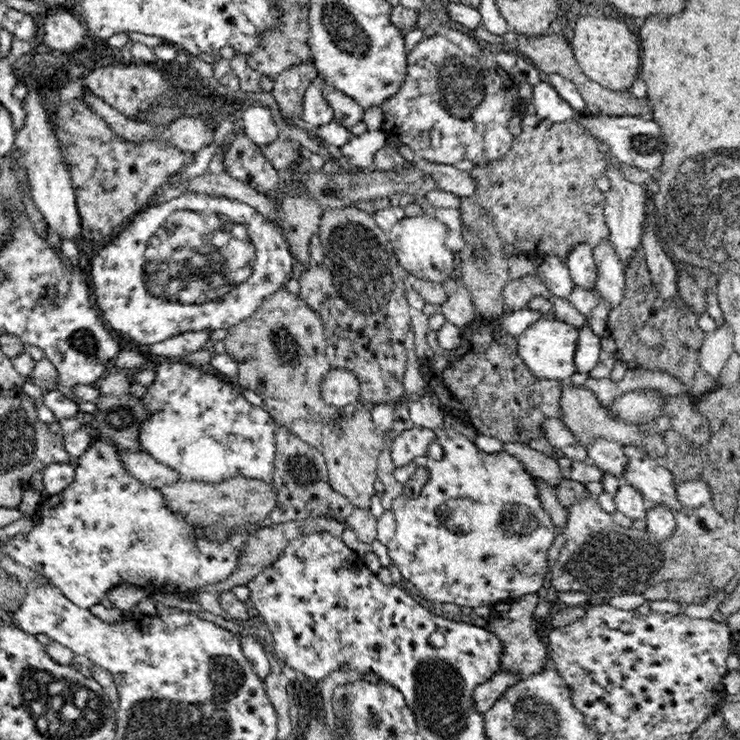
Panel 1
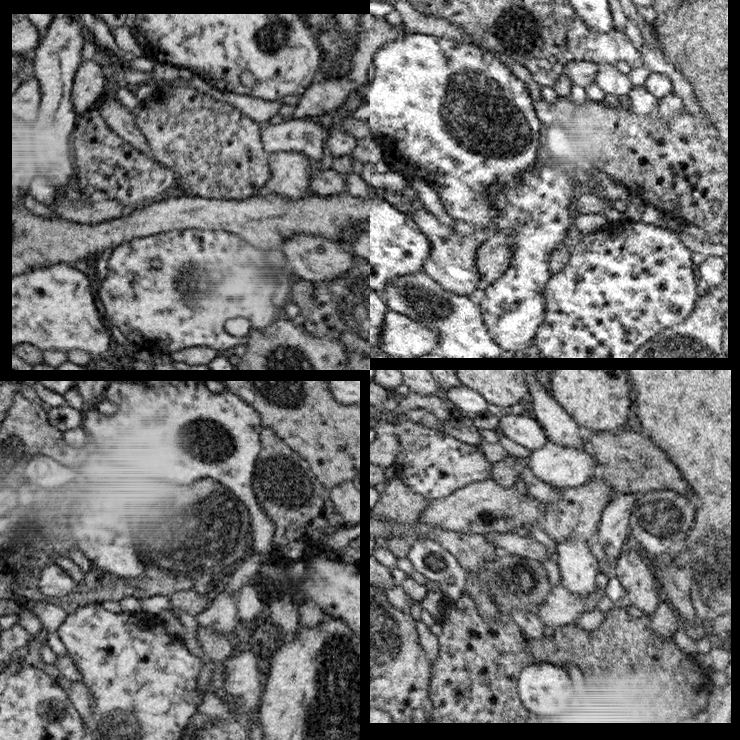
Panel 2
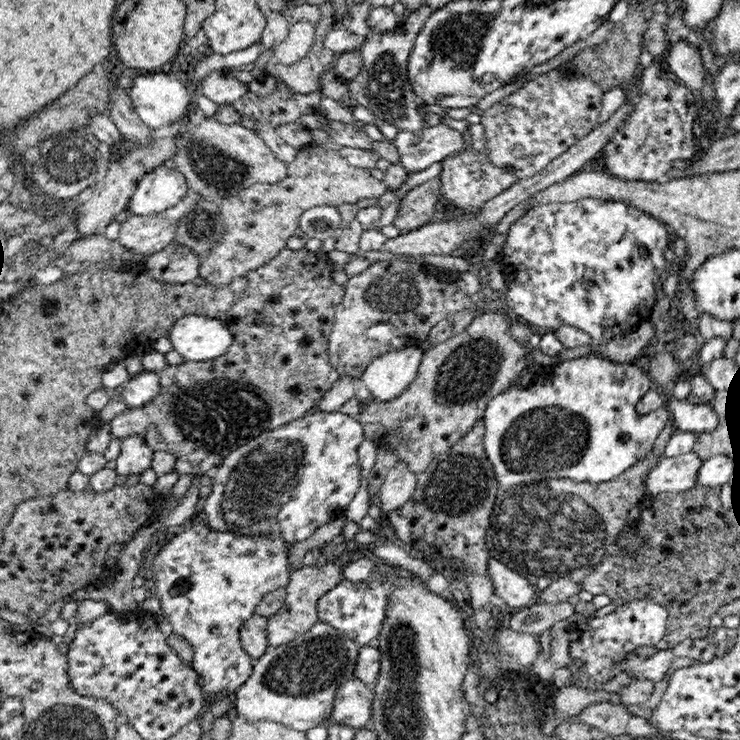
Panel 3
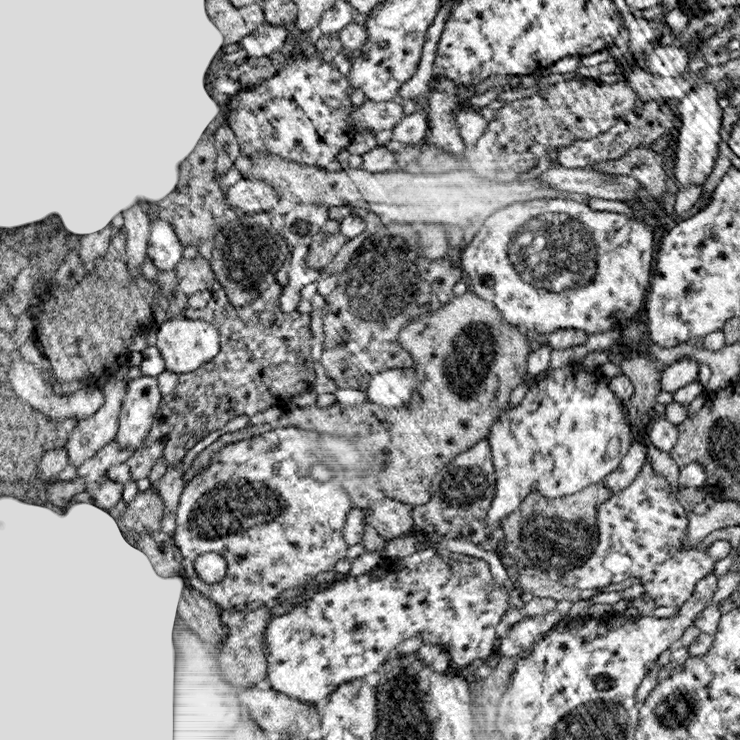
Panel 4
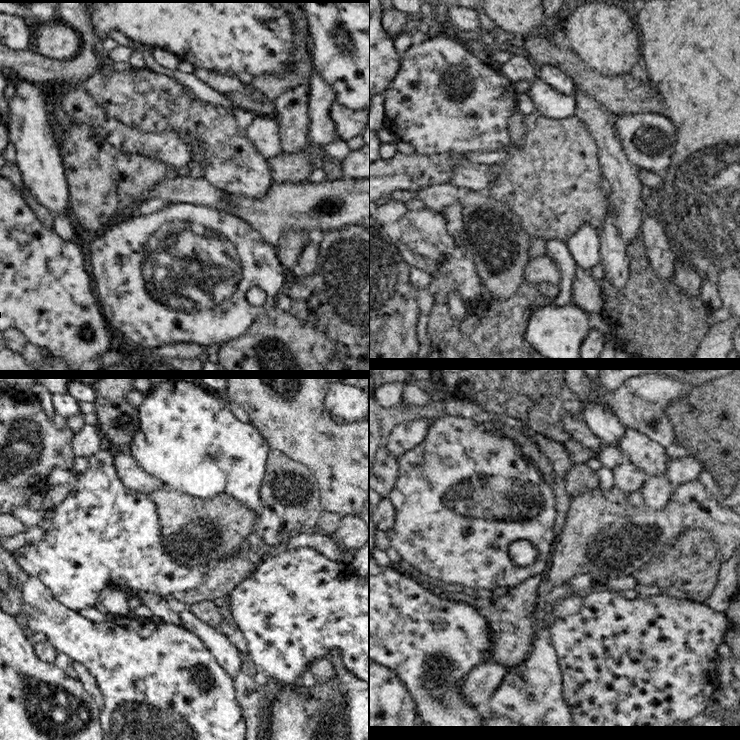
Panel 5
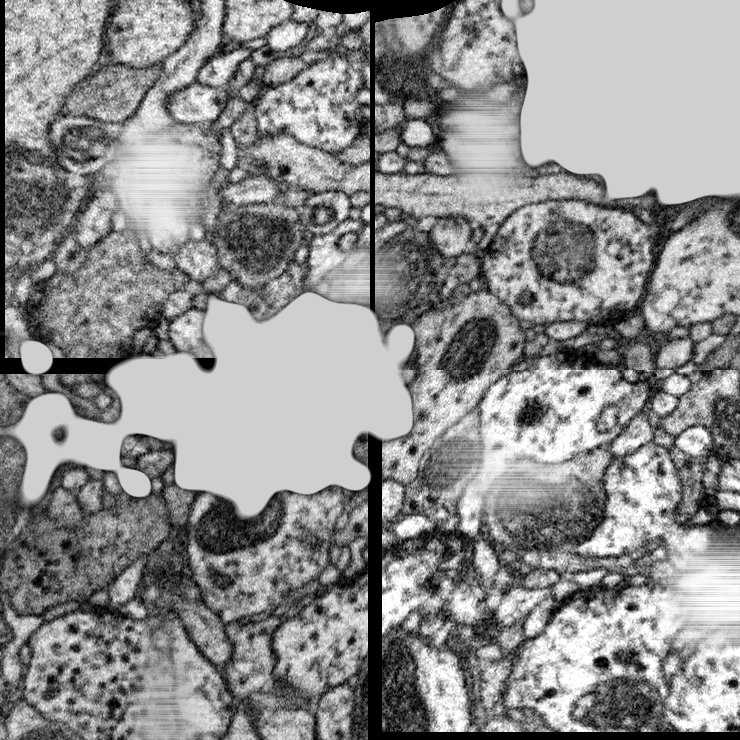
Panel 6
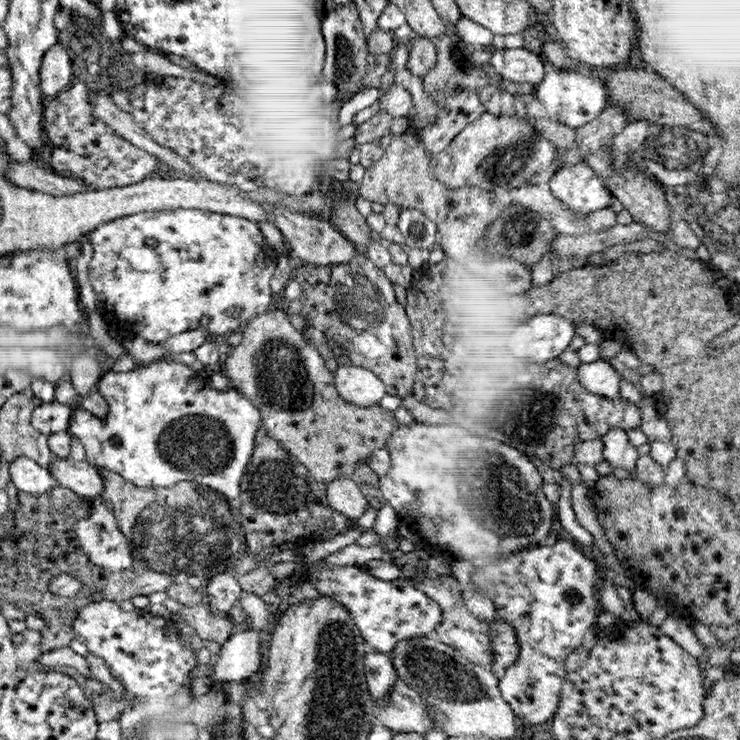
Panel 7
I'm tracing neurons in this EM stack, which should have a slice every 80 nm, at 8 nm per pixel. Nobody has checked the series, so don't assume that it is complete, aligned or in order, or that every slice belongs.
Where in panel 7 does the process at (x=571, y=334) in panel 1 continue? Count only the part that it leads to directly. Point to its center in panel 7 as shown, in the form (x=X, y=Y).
(x=540, y=340)

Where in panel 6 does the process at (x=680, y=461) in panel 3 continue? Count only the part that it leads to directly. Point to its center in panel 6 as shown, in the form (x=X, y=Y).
(x=639, y=432)

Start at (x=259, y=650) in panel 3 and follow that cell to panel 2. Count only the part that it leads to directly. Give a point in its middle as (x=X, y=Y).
(x=491, y=257)

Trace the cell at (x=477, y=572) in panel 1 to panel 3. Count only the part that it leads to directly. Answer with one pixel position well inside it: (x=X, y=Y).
(x=291, y=481)

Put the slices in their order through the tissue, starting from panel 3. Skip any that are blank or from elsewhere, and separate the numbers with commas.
3, 7, 2, 6, 4, 5, 1

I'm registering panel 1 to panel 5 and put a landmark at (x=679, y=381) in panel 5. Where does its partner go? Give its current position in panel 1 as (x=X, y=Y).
(x=676, y=395)

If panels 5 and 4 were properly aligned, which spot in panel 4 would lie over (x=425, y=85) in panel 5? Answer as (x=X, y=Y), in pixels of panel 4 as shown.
(x=314, y=99)

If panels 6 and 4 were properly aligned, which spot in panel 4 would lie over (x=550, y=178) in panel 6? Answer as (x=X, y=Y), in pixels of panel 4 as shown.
(x=538, y=179)

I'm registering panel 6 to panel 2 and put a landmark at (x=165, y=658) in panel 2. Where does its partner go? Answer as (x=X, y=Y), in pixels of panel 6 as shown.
(x=573, y=633)

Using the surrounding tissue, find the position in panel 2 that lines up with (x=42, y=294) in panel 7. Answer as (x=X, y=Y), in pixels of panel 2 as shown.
(x=59, y=314)

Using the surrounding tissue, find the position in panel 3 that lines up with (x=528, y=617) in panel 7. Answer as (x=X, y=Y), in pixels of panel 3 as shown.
(x=224, y=604)

